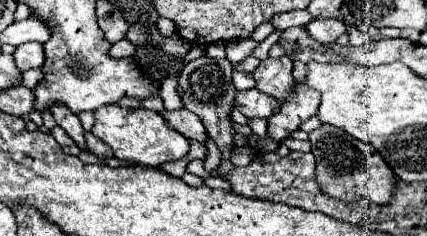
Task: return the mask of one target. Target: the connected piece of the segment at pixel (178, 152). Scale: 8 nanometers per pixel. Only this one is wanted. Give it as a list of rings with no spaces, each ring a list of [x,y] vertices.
[[[104,105],[94,111],[94,127],[92,133],[104,141],[108,147],[112,147],[114,157],[120,161],[144,165],[144,167],[160,167],[168,161],[182,159],[190,143],[186,137],[182,137],[178,131],[170,129],[160,113],[148,111],[148,109],[122,109],[118,105]]]

